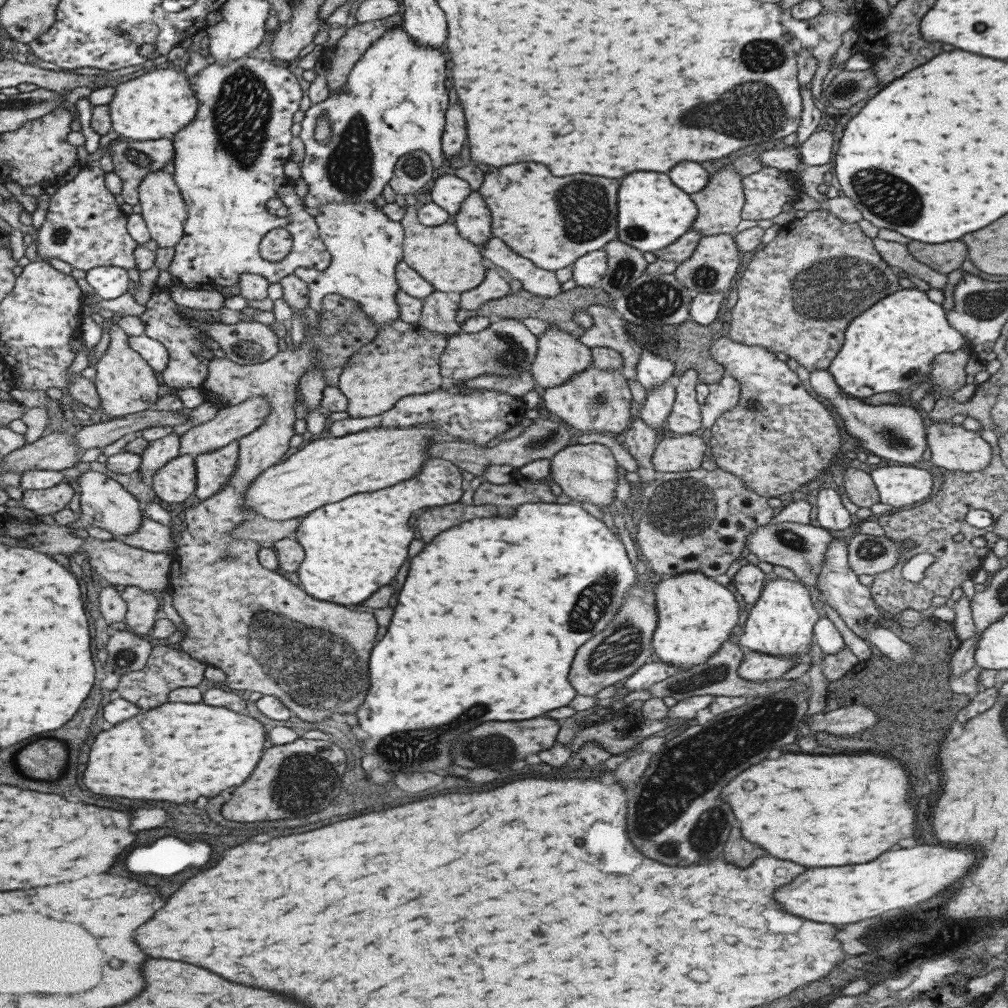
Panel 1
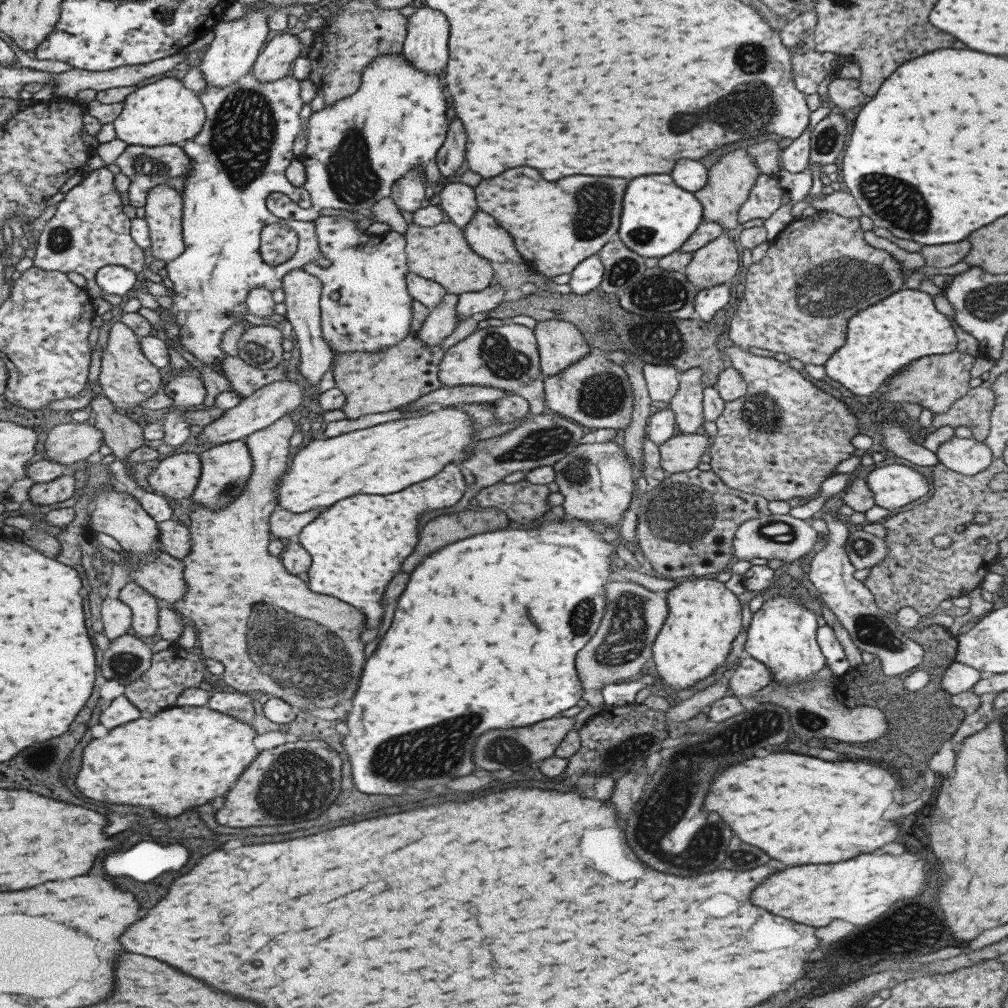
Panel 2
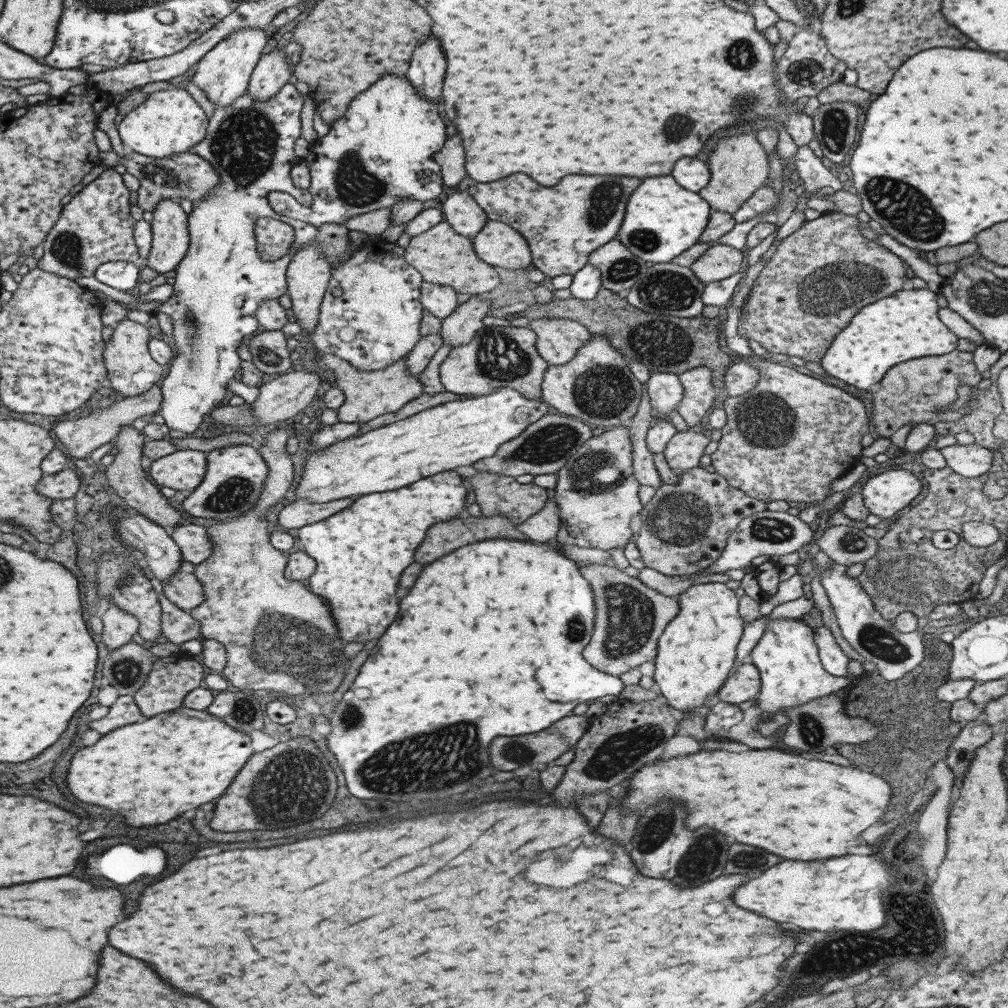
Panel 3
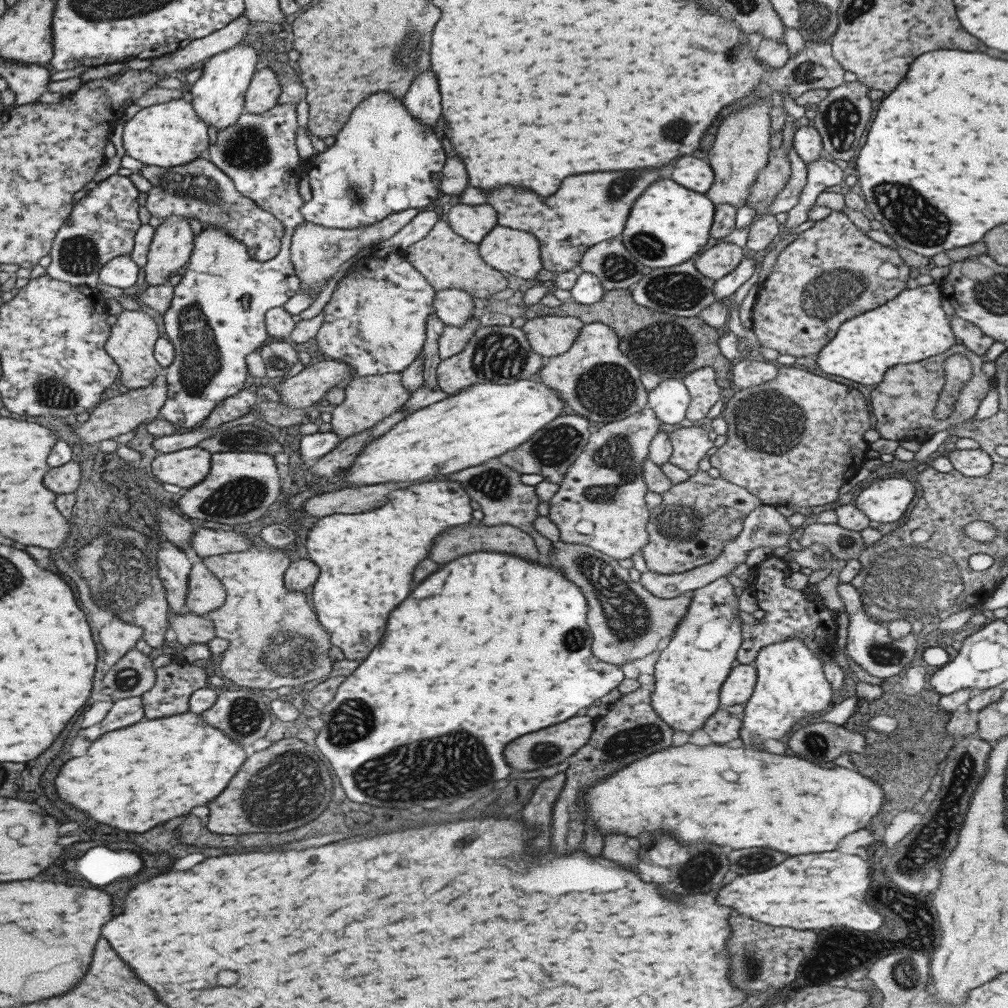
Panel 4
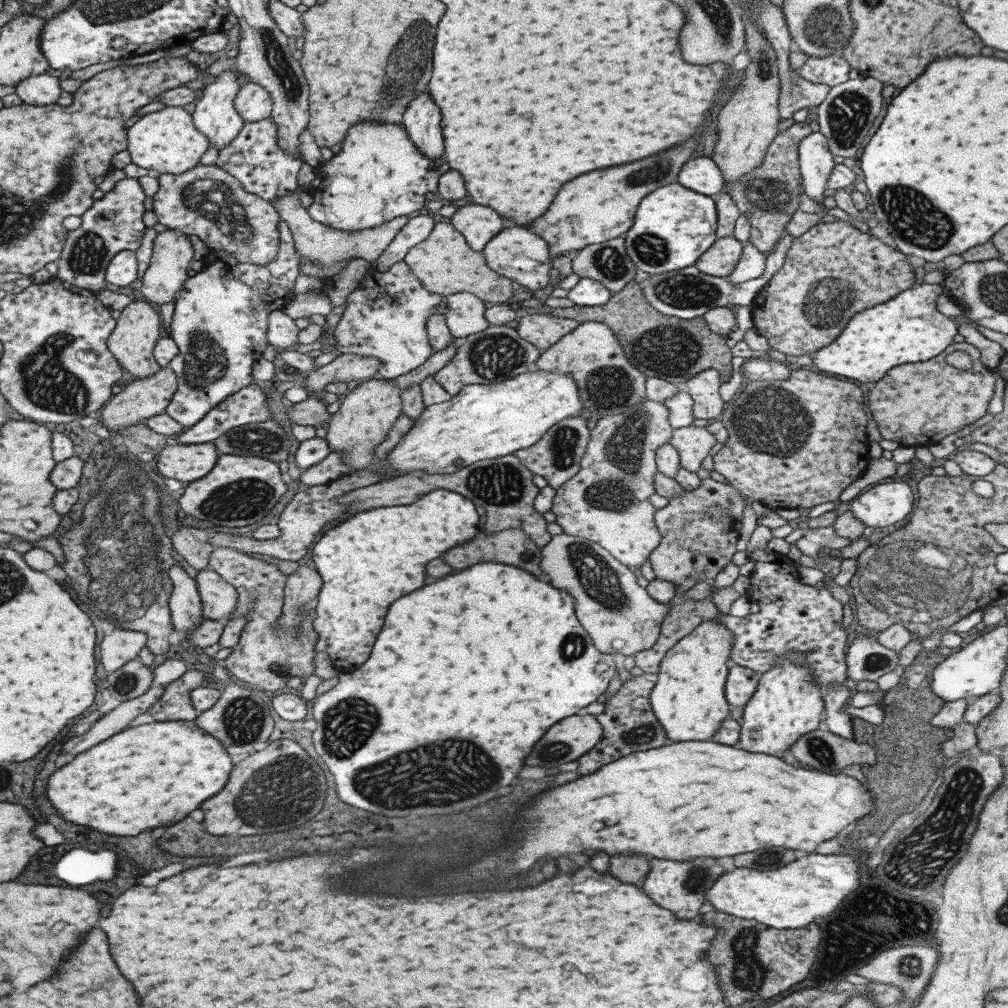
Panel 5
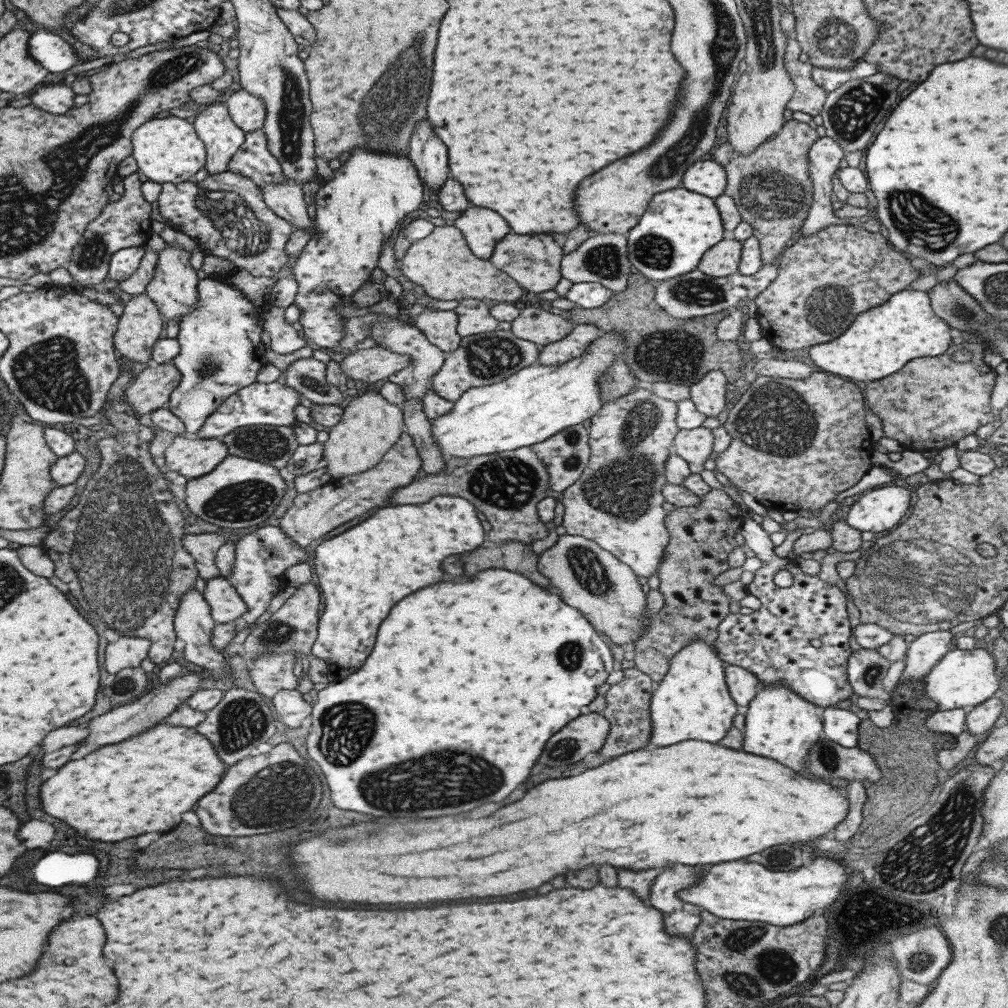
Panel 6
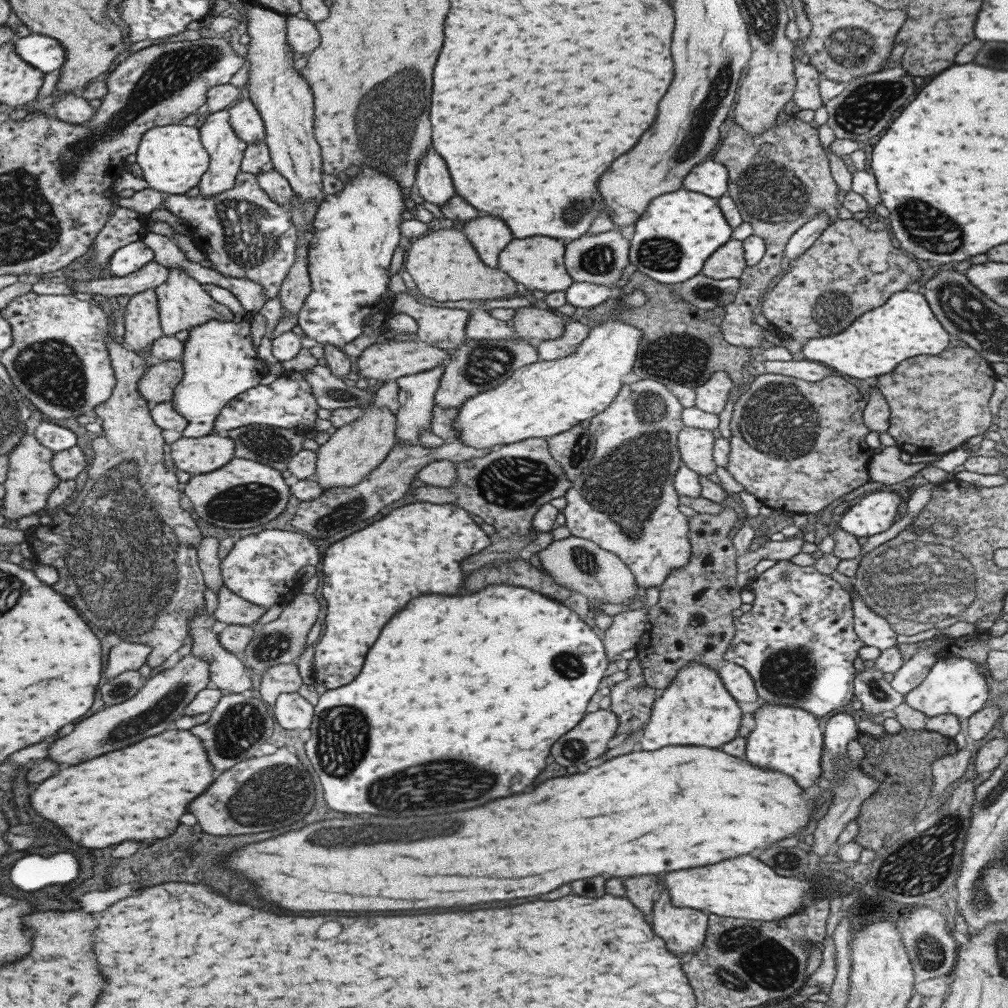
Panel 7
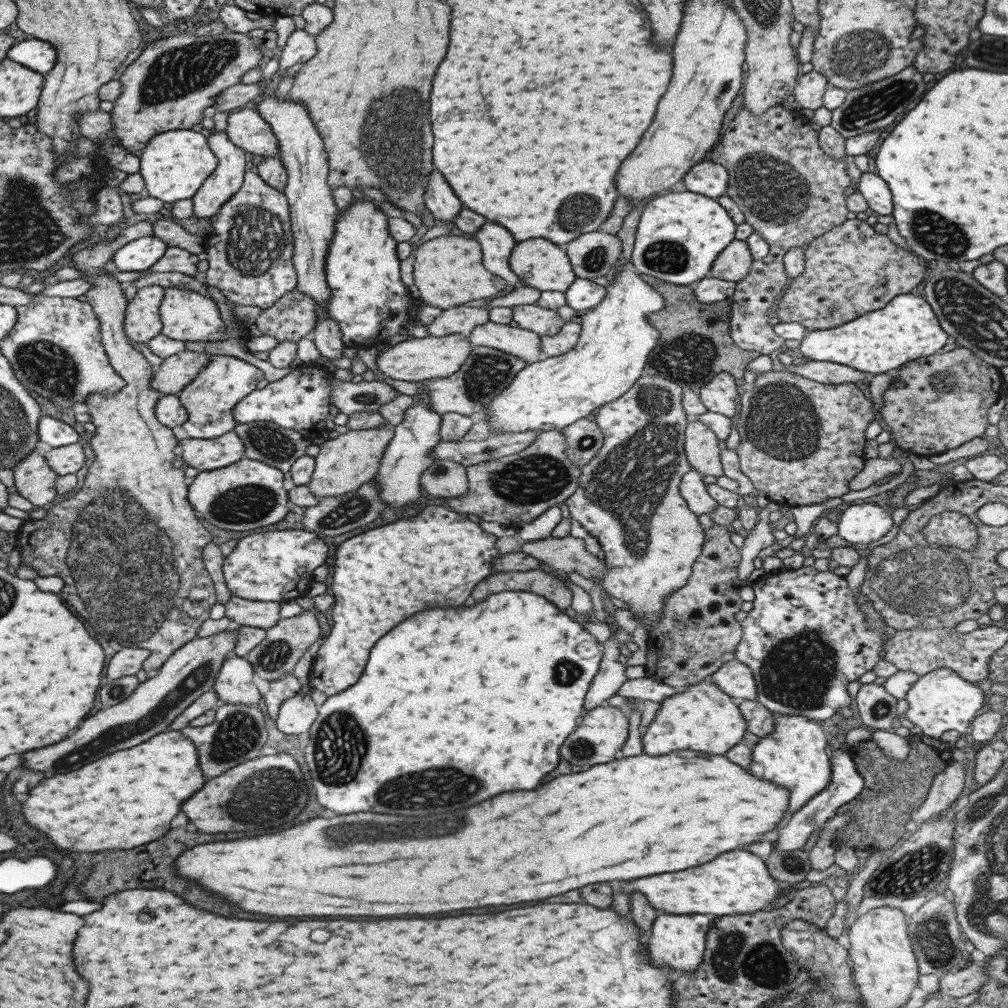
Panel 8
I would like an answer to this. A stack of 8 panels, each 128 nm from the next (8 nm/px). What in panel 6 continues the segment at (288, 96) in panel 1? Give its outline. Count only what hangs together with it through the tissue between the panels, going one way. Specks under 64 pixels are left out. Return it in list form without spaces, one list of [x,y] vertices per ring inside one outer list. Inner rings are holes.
[[[263,128],[245,133],[244,144],[231,162],[228,162],[228,170],[252,179],[260,188],[266,183],[284,183],[290,180],[282,174],[278,158],[268,150],[268,138]],[[216,275],[210,278],[200,279],[198,286],[198,304],[194,304],[194,310],[187,317],[182,318],[178,324],[178,337],[175,339],[181,347],[180,352],[172,362],[180,371],[179,386],[172,391],[167,408],[172,414],[178,416],[185,424],[185,435],[194,437],[202,428],[208,416],[237,390],[250,386],[257,381],[258,372],[268,360],[264,357],[266,349],[261,340],[263,327],[258,324],[264,311],[263,307],[256,307],[252,300],[244,296],[244,292],[232,288],[227,282],[227,276]]]

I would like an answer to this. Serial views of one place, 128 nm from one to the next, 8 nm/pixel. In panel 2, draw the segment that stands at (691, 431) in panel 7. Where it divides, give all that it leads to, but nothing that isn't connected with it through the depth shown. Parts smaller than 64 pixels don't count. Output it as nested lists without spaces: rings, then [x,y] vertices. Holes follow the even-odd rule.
[[[678,432],[659,445],[660,465],[669,473],[688,472],[697,468],[708,448],[705,435]]]

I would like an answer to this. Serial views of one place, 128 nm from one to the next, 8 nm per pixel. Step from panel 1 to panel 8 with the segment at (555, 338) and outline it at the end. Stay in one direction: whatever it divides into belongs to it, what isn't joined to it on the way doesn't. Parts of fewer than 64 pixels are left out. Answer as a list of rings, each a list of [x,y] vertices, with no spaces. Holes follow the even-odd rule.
[[[536,303],[516,305],[511,309],[516,326],[530,330],[541,338],[555,336],[565,323],[555,310],[540,307]]]

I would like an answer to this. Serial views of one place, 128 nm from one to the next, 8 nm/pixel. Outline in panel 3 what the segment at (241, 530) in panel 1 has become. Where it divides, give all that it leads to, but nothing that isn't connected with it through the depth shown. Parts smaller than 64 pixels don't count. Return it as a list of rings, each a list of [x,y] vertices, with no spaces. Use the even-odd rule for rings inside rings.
[[[356,497],[318,503],[308,501],[308,499],[298,499],[282,508],[273,526],[282,528],[282,530],[299,529],[314,522],[320,522],[332,516],[332,514],[352,506],[354,500],[356,500]]]

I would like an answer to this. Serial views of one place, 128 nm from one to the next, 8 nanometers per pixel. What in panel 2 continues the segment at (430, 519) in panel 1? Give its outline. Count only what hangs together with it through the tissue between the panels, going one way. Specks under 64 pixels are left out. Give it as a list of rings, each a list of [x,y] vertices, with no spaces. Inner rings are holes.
[[[490,508],[480,512],[465,509],[464,511],[437,516],[429,520],[426,525],[422,527],[422,530],[419,533],[420,542],[418,542],[416,550],[410,554],[410,558],[404,562],[402,570],[406,570],[406,572],[414,570],[424,558],[428,558],[428,554],[434,554],[436,550],[440,550],[440,548],[444,548],[444,546],[448,546],[448,544],[452,544],[452,542],[456,542],[456,540],[464,540],[464,538],[468,538],[468,536],[476,536],[476,534],[480,534],[480,532],[500,530],[500,528],[506,528],[506,526],[509,525],[511,525],[511,522],[507,517],[507,514],[496,508]]]

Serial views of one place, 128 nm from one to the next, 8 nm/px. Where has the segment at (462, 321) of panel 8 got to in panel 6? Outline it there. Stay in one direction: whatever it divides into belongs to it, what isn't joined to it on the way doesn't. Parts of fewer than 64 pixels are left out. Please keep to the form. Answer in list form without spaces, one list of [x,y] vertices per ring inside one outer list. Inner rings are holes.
[[[425,310],[414,317],[414,322],[430,344],[446,355],[459,348],[462,338],[457,331],[458,313],[453,310]]]

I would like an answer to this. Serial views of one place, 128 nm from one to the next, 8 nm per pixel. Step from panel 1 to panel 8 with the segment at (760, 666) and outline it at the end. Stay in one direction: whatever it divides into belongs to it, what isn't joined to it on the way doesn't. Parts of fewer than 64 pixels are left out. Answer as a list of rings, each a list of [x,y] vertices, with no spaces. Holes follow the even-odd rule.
[[[736,658],[724,663],[710,678],[730,698],[750,701],[757,699],[757,685],[752,669]]]

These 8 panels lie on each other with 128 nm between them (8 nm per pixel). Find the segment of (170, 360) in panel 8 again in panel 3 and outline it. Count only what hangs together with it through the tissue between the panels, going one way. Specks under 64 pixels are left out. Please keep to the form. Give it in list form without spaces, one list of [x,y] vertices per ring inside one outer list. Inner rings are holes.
[[[154,385],[150,390],[140,395],[133,397],[121,397],[107,408],[94,410],[86,417],[60,421],[54,425],[53,431],[55,432],[56,438],[58,438],[58,440],[60,440],[60,442],[66,446],[66,454],[70,454],[70,456],[75,456],[76,458],[84,458],[85,456],[92,454],[92,451],[96,450],[96,448],[100,448],[100,446],[103,444],[108,444],[108,442],[114,440],[114,438],[118,436],[119,431],[124,430],[125,427],[131,425],[136,418],[142,418],[142,416],[144,416],[146,419],[150,419],[156,410],[161,408],[161,404],[161,388],[158,385]]]

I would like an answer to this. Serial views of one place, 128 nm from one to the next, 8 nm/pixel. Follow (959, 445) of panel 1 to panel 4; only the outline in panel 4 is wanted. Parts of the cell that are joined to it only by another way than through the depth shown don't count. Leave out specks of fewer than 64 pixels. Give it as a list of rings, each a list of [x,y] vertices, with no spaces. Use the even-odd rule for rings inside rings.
[[[982,448],[953,450],[946,454],[952,466],[967,477],[982,477],[993,467],[992,457]]]

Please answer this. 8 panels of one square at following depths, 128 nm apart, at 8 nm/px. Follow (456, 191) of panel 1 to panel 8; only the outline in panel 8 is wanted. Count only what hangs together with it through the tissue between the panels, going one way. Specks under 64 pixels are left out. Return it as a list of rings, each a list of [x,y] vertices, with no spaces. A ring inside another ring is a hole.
[[[486,224],[476,234],[476,240],[482,246],[486,269],[506,280],[510,290],[513,289],[512,285],[520,279],[514,275],[508,261],[510,254],[512,254],[512,248],[515,248],[518,244],[512,238],[512,234],[506,228],[498,226],[498,224]]]

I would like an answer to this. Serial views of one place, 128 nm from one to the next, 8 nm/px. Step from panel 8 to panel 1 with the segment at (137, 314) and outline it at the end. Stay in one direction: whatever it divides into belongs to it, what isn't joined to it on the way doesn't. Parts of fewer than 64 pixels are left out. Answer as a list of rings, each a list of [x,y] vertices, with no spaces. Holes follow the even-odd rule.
[[[112,325],[109,334],[108,350],[100,360],[93,361],[97,372],[92,380],[100,395],[100,407],[103,412],[110,418],[115,418],[154,408],[160,390],[160,382],[156,378],[154,369],[146,363],[142,355],[129,346],[127,342],[129,336],[119,325]]]

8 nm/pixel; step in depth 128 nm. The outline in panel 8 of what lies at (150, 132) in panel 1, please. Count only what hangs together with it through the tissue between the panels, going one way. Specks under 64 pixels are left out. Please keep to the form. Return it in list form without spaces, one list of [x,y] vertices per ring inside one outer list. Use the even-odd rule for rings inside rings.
[[[192,129],[156,134],[148,140],[139,159],[139,173],[145,181],[144,194],[158,198],[166,205],[192,198],[204,180],[218,168],[218,157],[210,149],[208,139]]]

